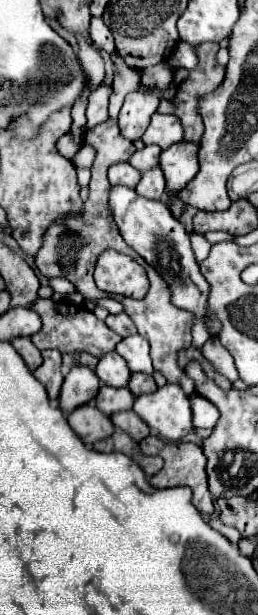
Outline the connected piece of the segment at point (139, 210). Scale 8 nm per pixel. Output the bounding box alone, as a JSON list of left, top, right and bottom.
[109,186,221,338]

